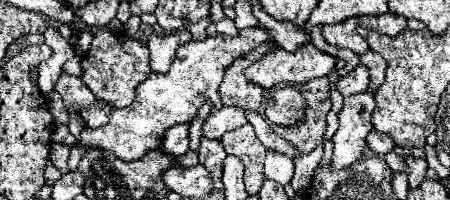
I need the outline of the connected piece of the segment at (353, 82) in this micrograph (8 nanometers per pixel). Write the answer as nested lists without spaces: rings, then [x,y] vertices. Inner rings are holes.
[[[358,65],[352,73],[348,73],[346,77],[338,79],[338,91],[346,97],[346,95],[356,95],[368,89],[368,69],[364,69],[364,65]]]

